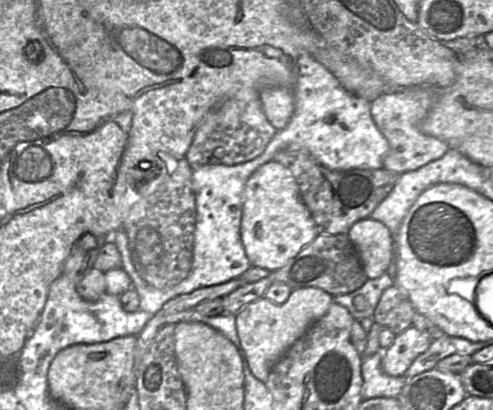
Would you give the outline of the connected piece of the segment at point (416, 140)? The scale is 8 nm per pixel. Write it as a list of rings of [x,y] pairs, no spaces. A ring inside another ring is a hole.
[[[417,86],[383,94],[370,103],[371,117],[389,144],[383,168],[402,174],[441,158],[450,146],[443,140],[422,132],[421,123],[432,108],[438,89]]]

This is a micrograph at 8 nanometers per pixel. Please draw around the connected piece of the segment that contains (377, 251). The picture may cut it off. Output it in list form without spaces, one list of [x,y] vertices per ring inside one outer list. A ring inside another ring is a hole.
[[[371,218],[359,220],[349,229],[347,236],[357,252],[368,279],[376,279],[387,271],[393,258],[394,243],[389,229],[383,223]]]

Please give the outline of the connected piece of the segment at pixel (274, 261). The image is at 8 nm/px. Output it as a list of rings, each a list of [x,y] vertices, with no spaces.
[[[272,160],[260,166],[244,190],[240,236],[252,266],[270,272],[280,269],[318,235],[316,223],[303,202],[291,172]]]

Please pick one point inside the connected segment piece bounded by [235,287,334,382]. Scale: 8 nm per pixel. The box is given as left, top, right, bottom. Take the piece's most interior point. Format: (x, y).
(266, 330)

